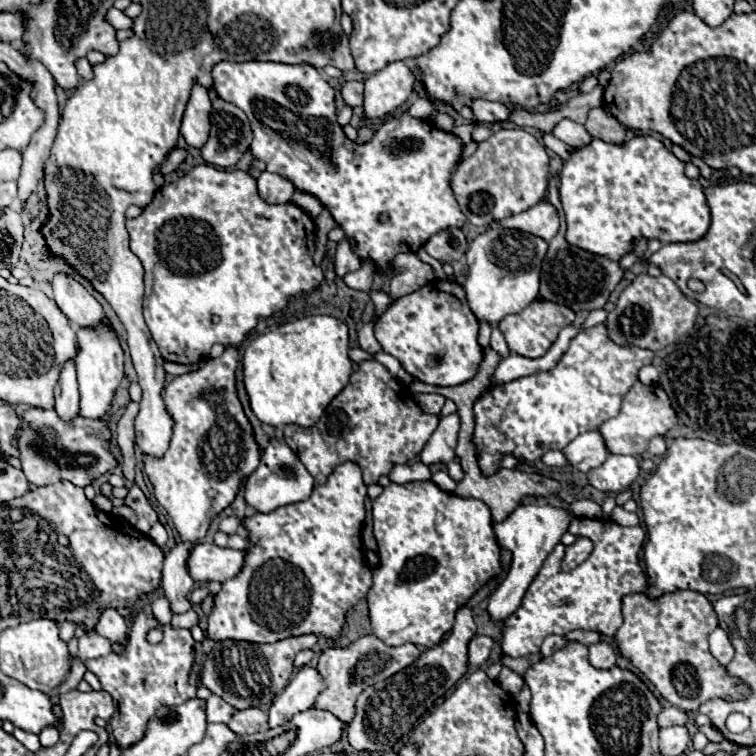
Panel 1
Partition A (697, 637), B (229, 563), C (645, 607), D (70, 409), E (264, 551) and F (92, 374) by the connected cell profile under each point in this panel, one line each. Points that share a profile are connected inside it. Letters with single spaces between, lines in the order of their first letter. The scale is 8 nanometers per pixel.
A C
B
D
E
F

